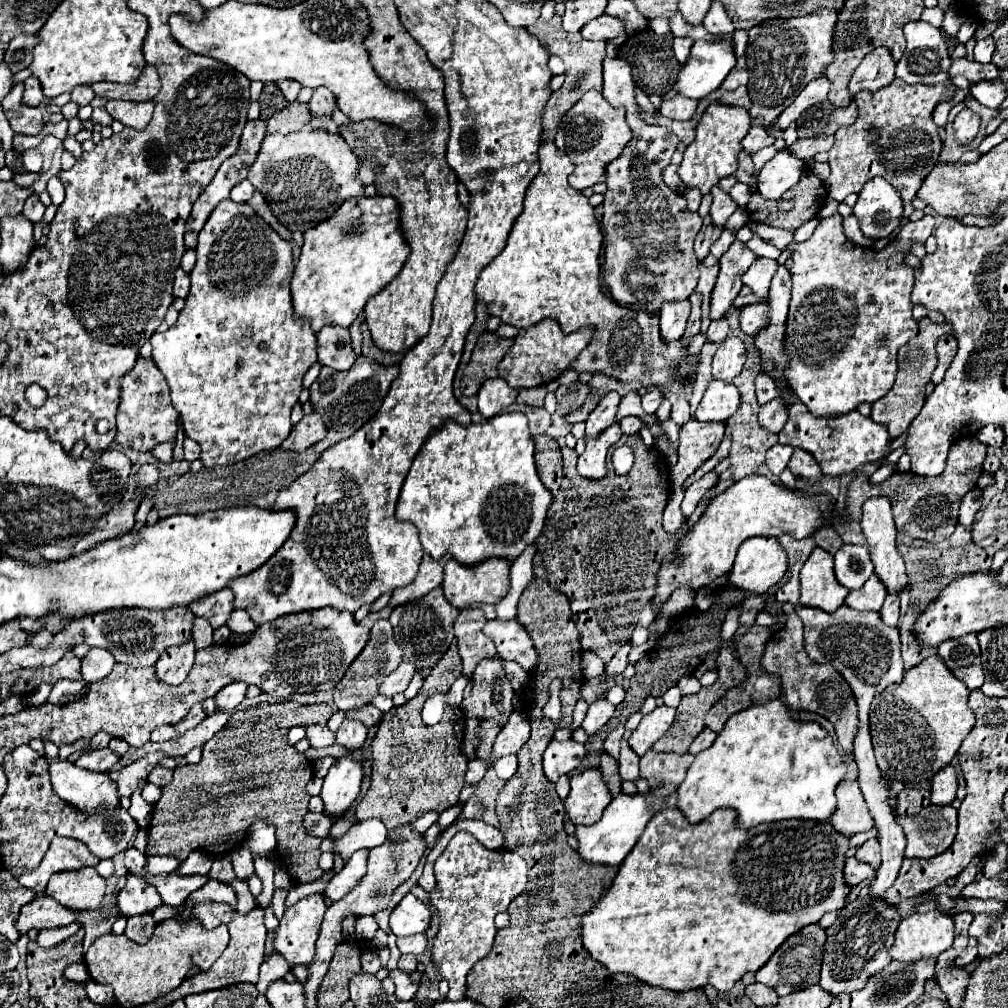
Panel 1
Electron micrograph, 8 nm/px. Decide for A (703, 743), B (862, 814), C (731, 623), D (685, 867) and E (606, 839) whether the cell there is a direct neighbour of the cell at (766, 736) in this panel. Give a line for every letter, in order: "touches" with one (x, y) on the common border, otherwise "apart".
A: touches (708, 746)
B: touches (835, 798)
C: apart
D: touches (738, 820)
E: touches (676, 799)

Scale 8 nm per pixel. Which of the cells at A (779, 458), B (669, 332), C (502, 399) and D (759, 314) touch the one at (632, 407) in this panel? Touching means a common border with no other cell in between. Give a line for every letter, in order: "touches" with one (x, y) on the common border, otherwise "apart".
A: apart
B: apart
C: apart
D: apart

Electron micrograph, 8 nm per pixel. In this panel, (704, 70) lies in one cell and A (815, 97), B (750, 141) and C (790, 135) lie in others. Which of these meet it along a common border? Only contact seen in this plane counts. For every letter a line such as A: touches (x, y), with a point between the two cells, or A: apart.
A: apart
B: apart
C: apart

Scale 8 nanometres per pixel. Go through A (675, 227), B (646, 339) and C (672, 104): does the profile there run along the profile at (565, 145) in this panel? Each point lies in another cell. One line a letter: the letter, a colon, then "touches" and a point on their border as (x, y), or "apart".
A: touches (627, 124)
B: touches (573, 169)
C: apart

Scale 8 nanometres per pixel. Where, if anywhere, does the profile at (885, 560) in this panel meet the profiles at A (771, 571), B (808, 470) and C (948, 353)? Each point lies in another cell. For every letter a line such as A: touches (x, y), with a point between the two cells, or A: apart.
A: apart
B: apart
C: apart

